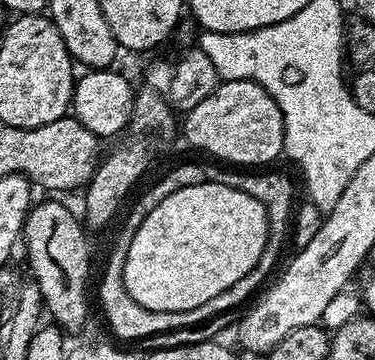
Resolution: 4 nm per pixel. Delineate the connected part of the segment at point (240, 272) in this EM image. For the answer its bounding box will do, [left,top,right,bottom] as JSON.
[123,179,269,311]

